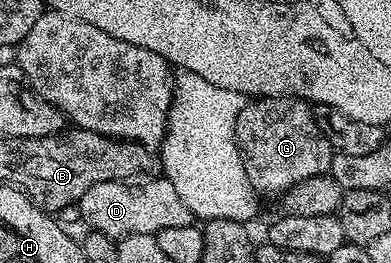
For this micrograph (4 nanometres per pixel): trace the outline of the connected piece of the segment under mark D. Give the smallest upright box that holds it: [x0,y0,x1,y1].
[77,174,196,238]

